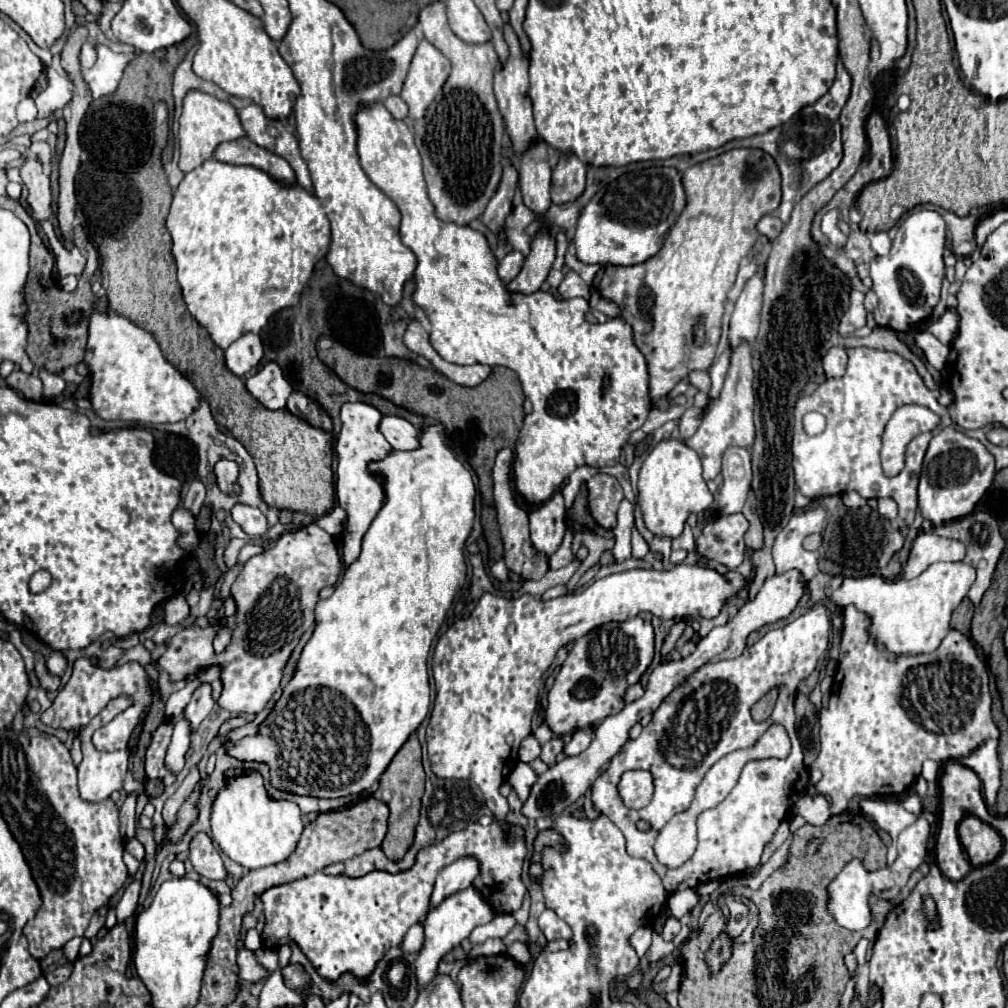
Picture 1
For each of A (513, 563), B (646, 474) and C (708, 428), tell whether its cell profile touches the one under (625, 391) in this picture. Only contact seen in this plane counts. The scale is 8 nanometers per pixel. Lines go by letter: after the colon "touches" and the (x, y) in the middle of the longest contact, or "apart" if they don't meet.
A: touches (512, 475)
B: apart
C: apart

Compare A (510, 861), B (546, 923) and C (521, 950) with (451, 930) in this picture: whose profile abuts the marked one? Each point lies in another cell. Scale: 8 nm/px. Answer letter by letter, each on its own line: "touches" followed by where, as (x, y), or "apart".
A: touches (482, 897)
B: apart
C: apart

